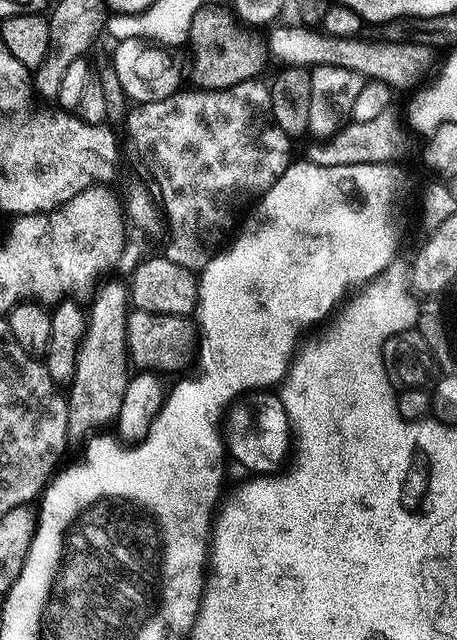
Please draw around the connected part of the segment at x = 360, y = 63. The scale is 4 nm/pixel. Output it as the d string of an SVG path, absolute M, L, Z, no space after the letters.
M276 24L271 27L271 30L273 29L272 35L269 33L266 41L269 55L273 59L278 58L284 66L350 68L350 72L358 72L365 80L384 82L387 86L400 91L406 89L407 86L412 86L411 88L419 87L425 81L423 78L431 72L432 65L436 62L431 48L423 46L420 42L408 42L409 40L367 42L364 36L339 38L303 24L295 24L296 26L280 25Z

